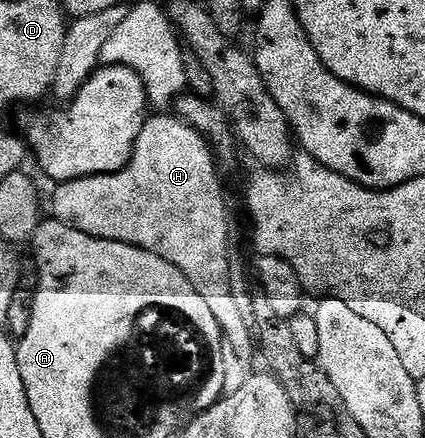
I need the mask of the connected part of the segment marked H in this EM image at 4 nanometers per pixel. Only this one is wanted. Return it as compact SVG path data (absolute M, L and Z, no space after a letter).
M152 115L147 118L145 126L142 127L132 158L129 159L129 163L124 169L118 170L117 173L94 174L91 177L78 178L76 181L59 182L55 186L56 194L52 197L52 209L56 212L53 213L55 220L66 223L78 231L89 233L91 237L100 237L104 241L121 241L127 245L136 245L140 249L145 249L162 259L166 259L166 263L181 269L187 275L188 280L195 285L202 295L202 299L206 299L210 311L214 311L214 319L218 319L218 327L228 329L228 337L232 337L232 345L236 345L236 349L248 349L248 332L253 329L253 326L250 321L244 318L244 309L240 306L235 291L232 290L232 257L228 254L228 205L224 202L224 185L220 182L220 177L222 177L222 173L218 168L213 149L203 134L176 115L170 115L170 117Z

